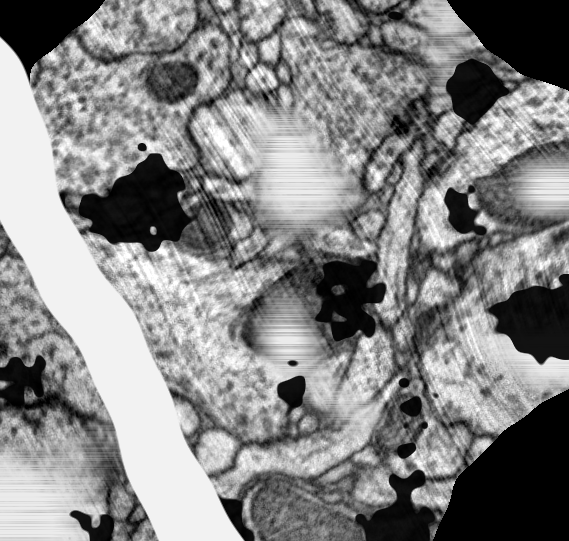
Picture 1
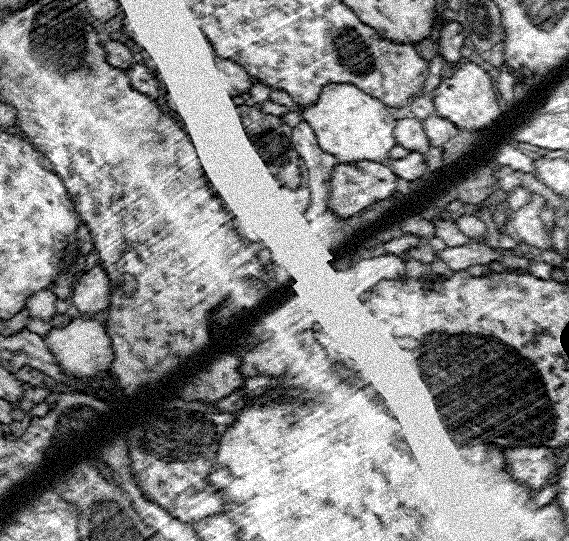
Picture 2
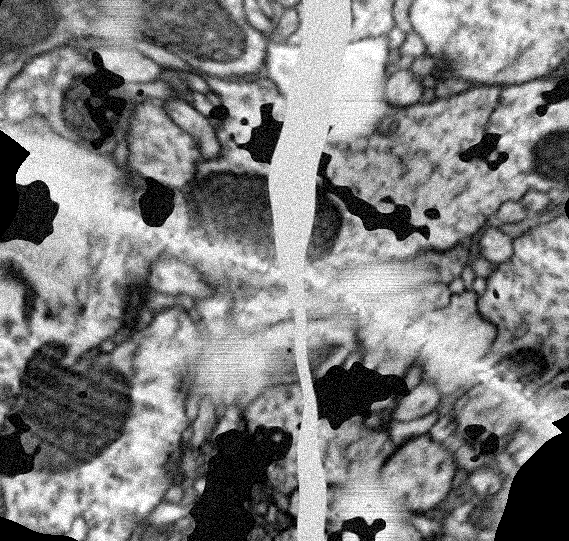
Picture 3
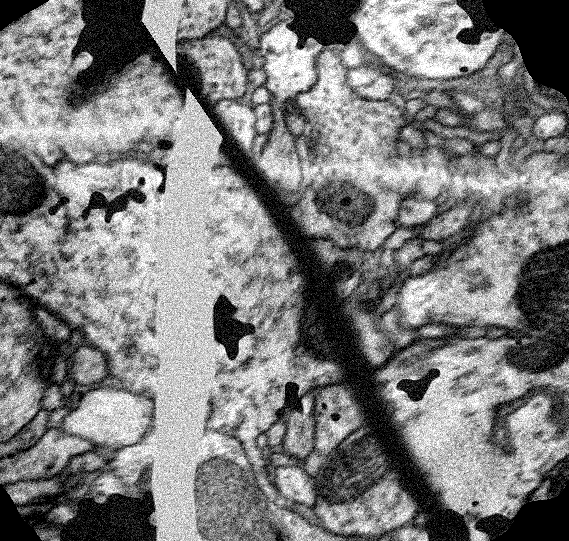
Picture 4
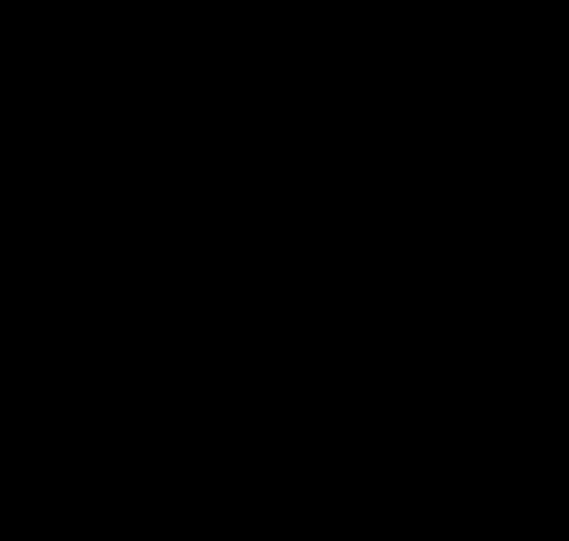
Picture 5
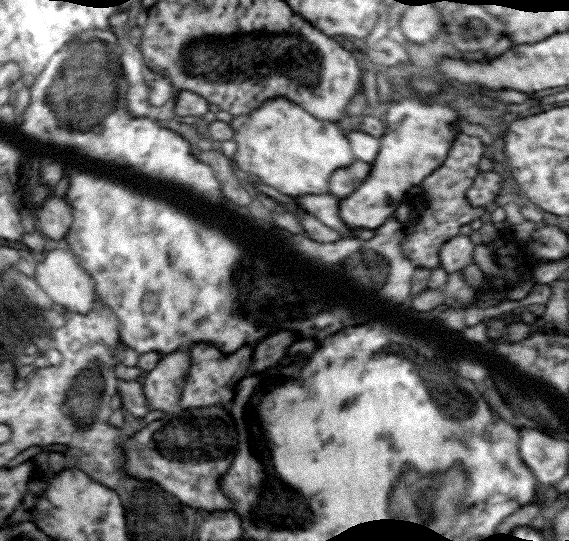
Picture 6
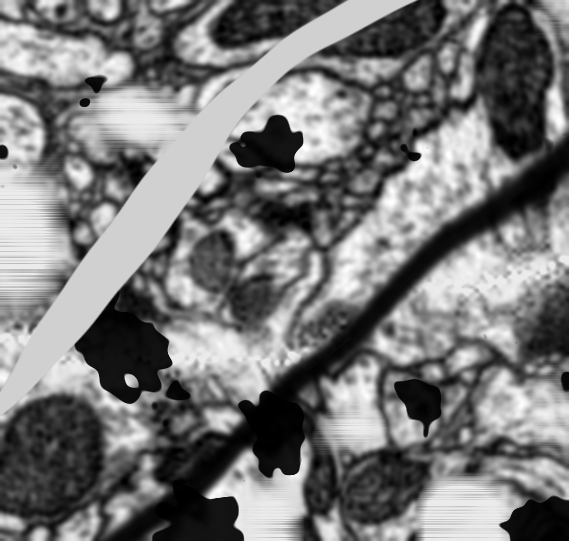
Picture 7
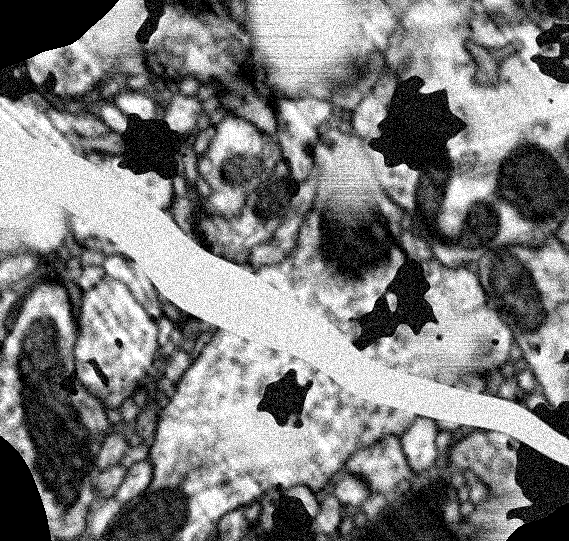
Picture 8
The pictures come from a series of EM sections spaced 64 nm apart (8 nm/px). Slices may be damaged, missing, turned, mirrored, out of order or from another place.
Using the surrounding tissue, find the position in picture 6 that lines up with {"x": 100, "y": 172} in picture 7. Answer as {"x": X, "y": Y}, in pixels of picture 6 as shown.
{"x": 456, "y": 200}

